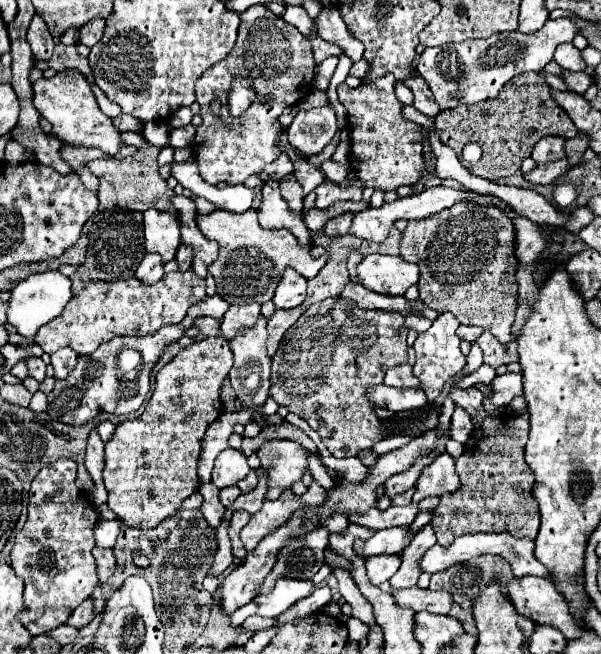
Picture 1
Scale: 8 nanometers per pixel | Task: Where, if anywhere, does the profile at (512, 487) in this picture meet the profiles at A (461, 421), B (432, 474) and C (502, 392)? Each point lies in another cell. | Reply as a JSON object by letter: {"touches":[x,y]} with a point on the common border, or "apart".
{"A":{"touches":[472,422]},"B":{"touches":[458,478]},"C":{"touches":[485,410]}}

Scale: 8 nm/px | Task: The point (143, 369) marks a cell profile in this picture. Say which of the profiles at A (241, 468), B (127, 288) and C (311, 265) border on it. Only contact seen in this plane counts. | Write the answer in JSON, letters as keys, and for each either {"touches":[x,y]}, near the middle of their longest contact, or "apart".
{"A":"apart","B":{"touches":[145,334]},"C":{"touches":[223,299]}}

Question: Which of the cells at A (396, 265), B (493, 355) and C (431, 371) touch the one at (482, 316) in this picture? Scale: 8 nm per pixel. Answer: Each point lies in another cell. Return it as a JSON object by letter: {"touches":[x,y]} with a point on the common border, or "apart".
{"A":{"touches":[414,264]},"B":{"touches":[497,338]},"C":{"touches":[452,314]}}

